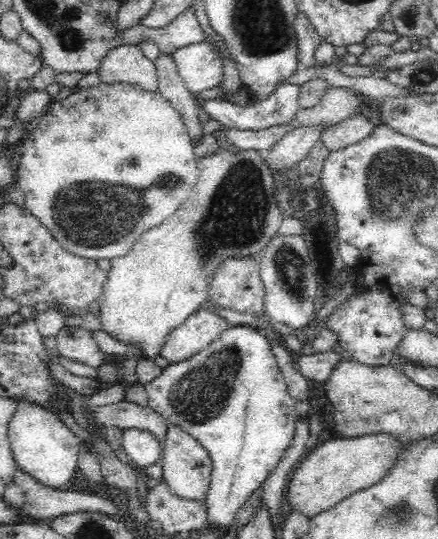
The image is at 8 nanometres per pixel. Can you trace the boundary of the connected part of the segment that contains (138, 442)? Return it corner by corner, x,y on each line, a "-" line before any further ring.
140,428
125,429
122,435
126,454
142,467
160,462
163,454
162,445
151,432

